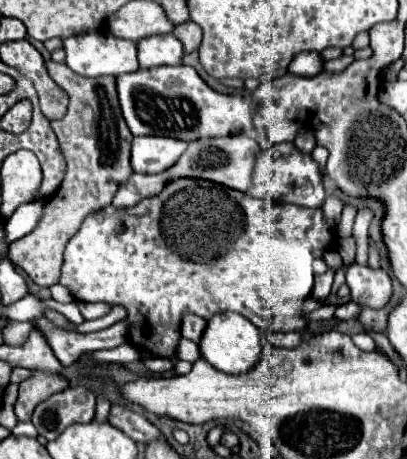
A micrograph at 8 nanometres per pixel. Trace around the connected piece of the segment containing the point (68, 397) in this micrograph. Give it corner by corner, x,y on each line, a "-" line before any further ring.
86,386
66,388
52,394
34,408
30,422
36,426
38,434
46,440
54,440
70,424
90,422
96,414
96,396

